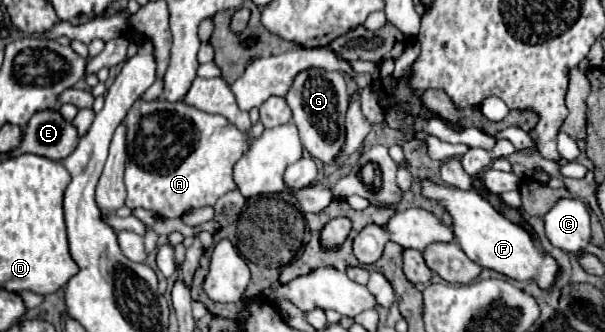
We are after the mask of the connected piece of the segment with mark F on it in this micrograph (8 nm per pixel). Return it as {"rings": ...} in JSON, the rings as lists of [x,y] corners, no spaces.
{"rings":[[[423,182],[423,194],[427,198],[437,200],[443,204],[449,214],[453,216],[453,232],[455,240],[459,242],[461,250],[479,266],[495,270],[505,274],[511,280],[531,280],[541,290],[551,290],[557,278],[557,272],[561,270],[557,260],[549,256],[545,250],[539,250],[531,238],[531,234],[519,226],[507,220],[503,214],[499,214],[491,204],[477,194],[475,190],[457,190],[451,186],[435,186],[431,182]]]}

